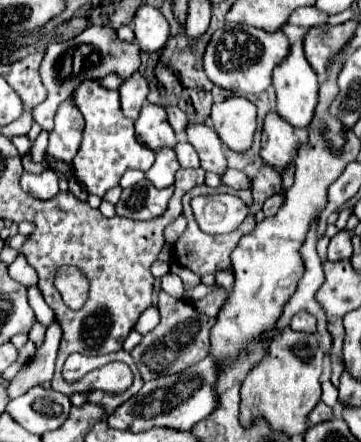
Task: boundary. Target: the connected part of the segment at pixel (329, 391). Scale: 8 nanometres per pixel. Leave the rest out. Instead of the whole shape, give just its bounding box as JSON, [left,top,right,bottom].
[321,365,337,407]

